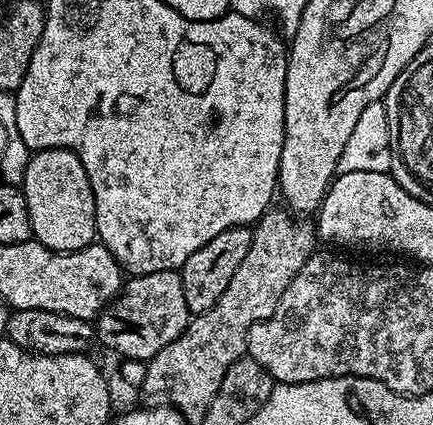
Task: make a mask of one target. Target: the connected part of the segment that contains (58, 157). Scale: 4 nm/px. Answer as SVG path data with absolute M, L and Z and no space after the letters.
M65 148L33 151L24 171L22 191L34 239L55 252L77 252L97 239L94 190L82 162Z

